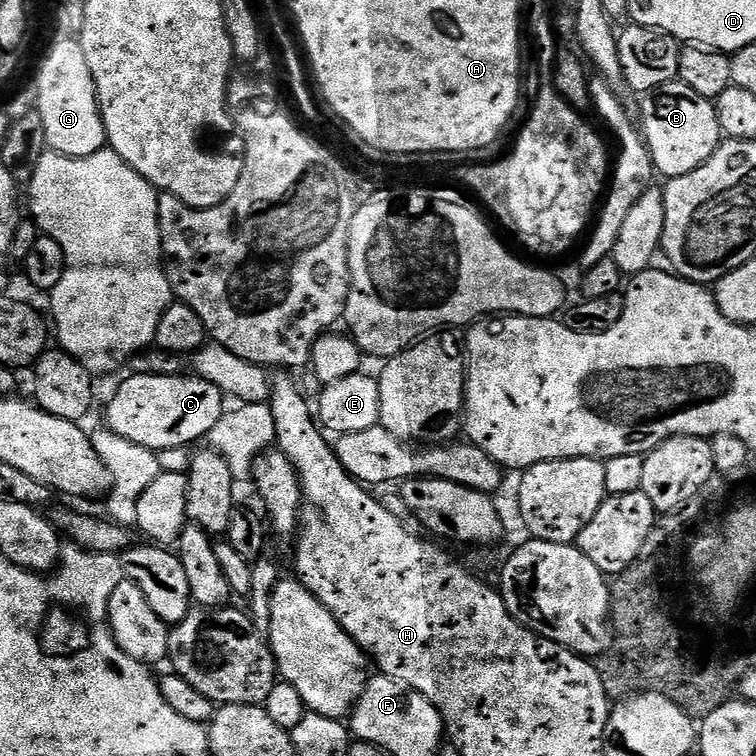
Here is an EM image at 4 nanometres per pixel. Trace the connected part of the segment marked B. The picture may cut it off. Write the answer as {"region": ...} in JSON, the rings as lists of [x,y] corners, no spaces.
{"region":[[[679,78],[672,80],[669,84],[663,84],[661,88],[655,88],[653,92],[647,93],[647,95],[645,95],[641,100],[644,101],[642,101],[640,104],[640,120],[638,116],[638,124],[642,129],[642,135],[644,137],[645,144],[648,146],[648,152],[652,156],[653,169],[655,169],[659,175],[661,172],[661,174],[664,175],[664,178],[681,176],[682,174],[690,174],[694,170],[698,170],[698,166],[702,166],[704,163],[706,163],[707,160],[709,160],[709,158],[715,154],[717,148],[720,147],[722,143],[722,133],[720,127],[718,126],[718,114],[716,113],[715,103],[707,100],[706,98],[702,98],[702,94],[697,94],[695,90],[690,90],[690,86],[683,84]]]}

